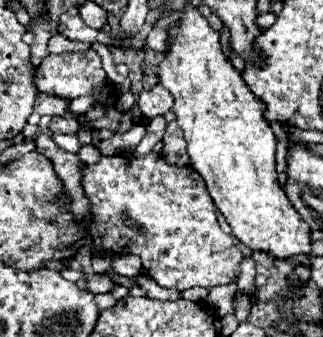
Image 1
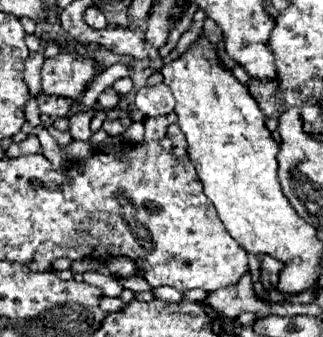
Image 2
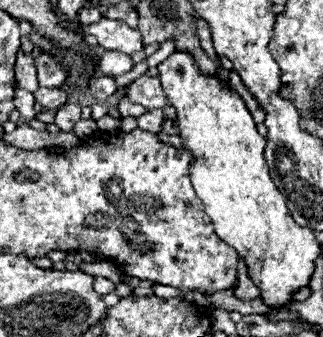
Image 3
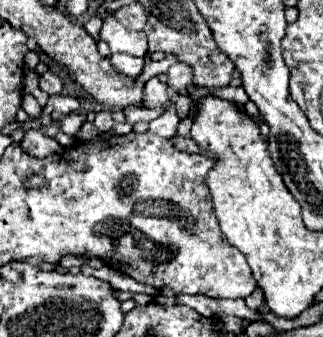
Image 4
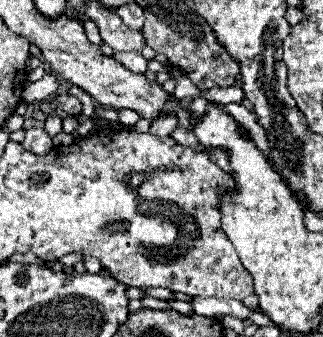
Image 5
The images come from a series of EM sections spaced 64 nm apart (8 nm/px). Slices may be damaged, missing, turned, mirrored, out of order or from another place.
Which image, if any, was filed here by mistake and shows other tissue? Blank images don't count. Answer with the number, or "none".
none

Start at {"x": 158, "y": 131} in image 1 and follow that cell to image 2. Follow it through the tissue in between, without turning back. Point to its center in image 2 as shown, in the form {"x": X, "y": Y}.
{"x": 155, "y": 128}

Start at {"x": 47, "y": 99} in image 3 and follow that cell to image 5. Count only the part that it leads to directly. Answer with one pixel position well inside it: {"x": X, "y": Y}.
{"x": 69, "y": 105}

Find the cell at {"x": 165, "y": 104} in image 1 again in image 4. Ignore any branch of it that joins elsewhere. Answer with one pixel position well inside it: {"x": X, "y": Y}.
{"x": 156, "y": 95}

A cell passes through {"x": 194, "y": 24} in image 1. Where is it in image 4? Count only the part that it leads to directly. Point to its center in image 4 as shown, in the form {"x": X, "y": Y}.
{"x": 258, "y": 214}

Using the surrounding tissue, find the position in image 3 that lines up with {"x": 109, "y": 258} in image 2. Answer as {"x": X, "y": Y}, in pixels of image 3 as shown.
{"x": 98, "y": 252}

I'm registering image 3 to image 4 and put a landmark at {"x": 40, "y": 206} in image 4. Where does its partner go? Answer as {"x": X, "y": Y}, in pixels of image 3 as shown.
{"x": 30, "y": 198}

